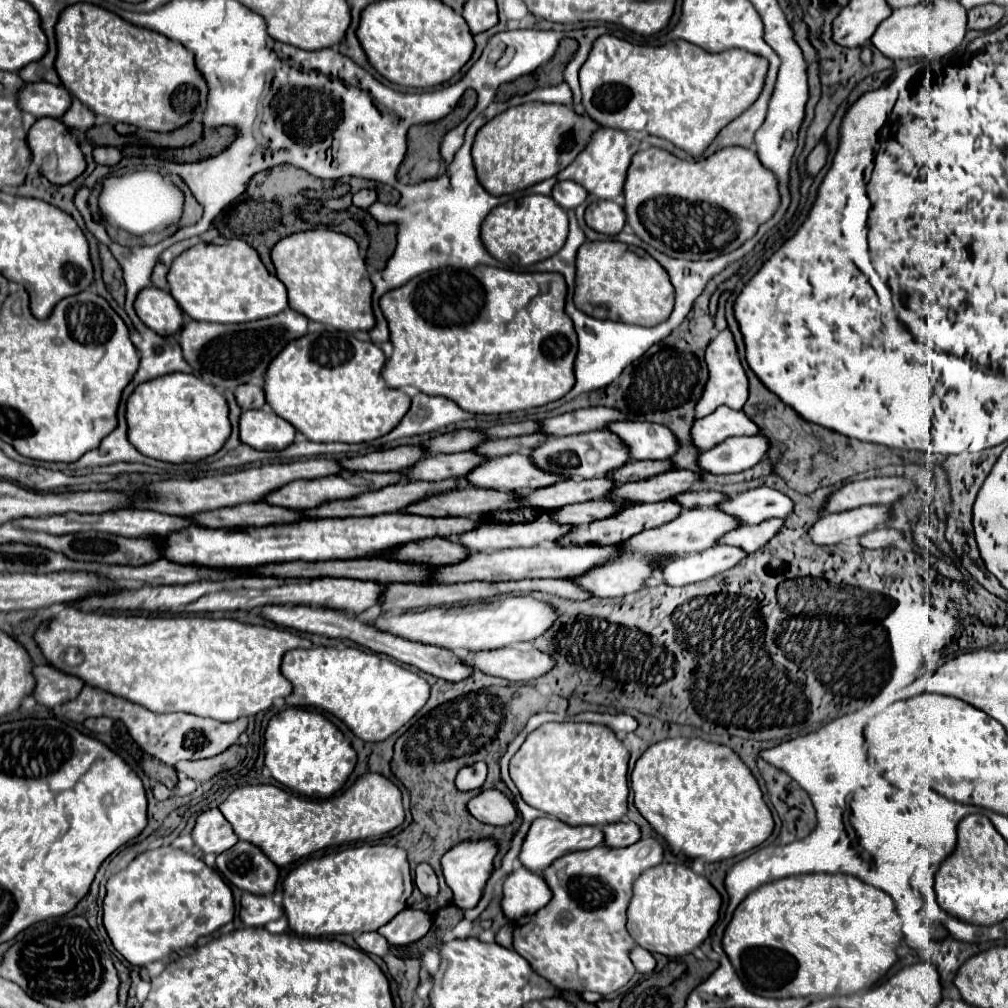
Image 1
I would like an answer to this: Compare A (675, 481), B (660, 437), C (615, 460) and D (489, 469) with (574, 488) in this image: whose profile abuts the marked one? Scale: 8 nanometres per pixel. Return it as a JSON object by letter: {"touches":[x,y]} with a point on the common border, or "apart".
{"A":{"touches":[611,491]},"B":"apart","C":{"touches":[585,478]},"D":{"touches":[543,487]}}

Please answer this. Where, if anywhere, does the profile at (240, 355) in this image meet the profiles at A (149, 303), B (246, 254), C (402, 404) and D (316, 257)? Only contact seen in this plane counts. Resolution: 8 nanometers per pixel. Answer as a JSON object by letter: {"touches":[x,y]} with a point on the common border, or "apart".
{"A":{"touches":[181,327]},"B":{"touches":[238,322]},"C":{"touches":[279,353]},"D":{"touches":[299,312]}}

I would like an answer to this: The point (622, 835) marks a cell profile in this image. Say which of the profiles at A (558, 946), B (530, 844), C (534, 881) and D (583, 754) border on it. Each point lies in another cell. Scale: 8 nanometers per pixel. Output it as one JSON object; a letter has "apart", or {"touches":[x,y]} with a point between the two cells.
{"A":{"touches":[621,846]},"B":{"touches":[603,835]},"C":"apart","D":{"touches":[613,822]}}

